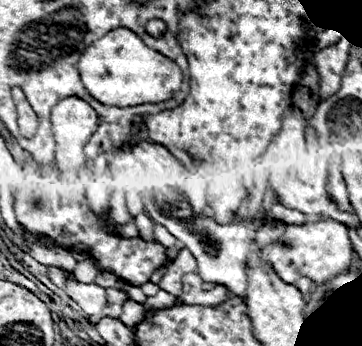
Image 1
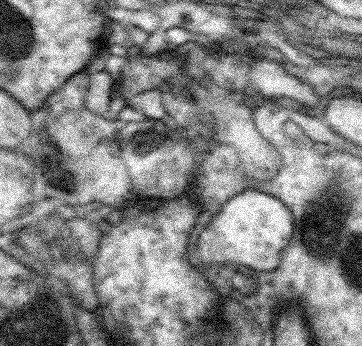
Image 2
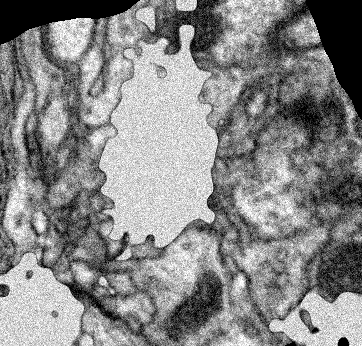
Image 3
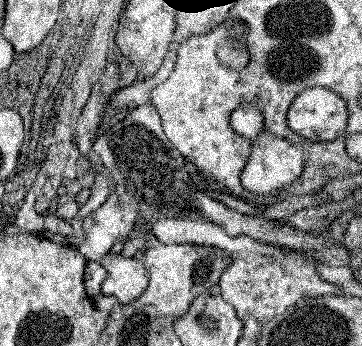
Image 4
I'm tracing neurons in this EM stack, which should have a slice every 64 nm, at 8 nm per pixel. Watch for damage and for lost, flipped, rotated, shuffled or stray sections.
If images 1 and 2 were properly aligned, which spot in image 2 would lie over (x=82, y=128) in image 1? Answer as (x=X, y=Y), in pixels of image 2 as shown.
(x=247, y=162)

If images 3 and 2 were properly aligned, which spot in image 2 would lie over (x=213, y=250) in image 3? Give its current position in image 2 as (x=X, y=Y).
(x=104, y=195)

